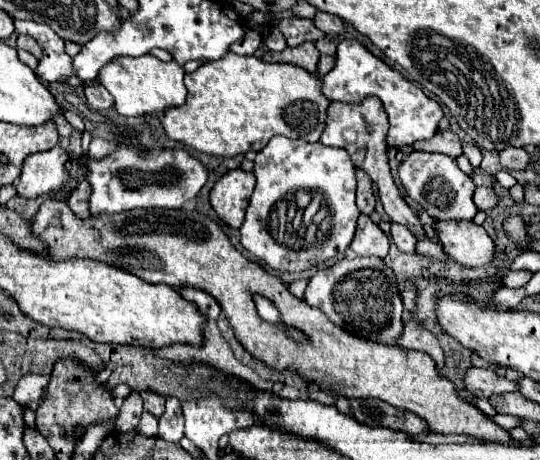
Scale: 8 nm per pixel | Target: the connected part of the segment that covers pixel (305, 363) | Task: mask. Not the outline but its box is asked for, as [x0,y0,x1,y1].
[32,199,512,443]

